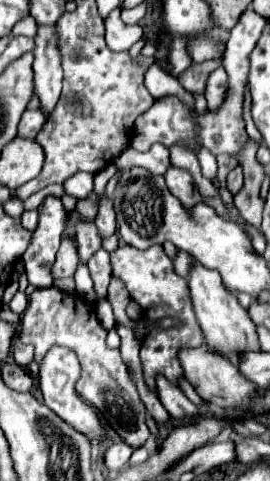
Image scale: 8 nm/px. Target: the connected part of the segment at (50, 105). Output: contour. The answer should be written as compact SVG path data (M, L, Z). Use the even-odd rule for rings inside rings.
M37 24L35 34L35 94L41 100L41 108L45 112L51 112L59 100L61 94L61 82L63 82L63 68L61 68L61 54L57 46L57 28L53 26L41 26Z

